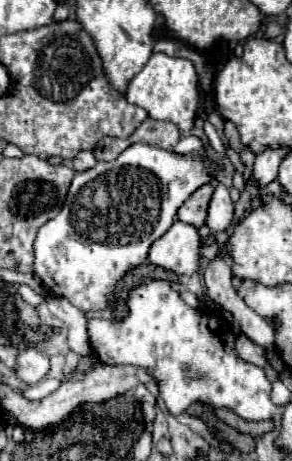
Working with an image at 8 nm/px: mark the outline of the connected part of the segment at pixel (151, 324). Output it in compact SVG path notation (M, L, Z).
M145 280L129 290L127 298L129 314L123 320L105 320L105 318L87 318L89 342L103 364L113 366L141 366L147 368L159 382L159 392L167 404L167 410L177 416L183 414L193 402L207 402L213 408L231 408L245 420L267 420L275 414L275 404L271 402L271 382L265 378L265 372L259 366L243 362L237 358L233 342L235 334L227 324L221 328L221 320L215 316L205 316L203 312L187 306L179 292L171 288L167 280Z

